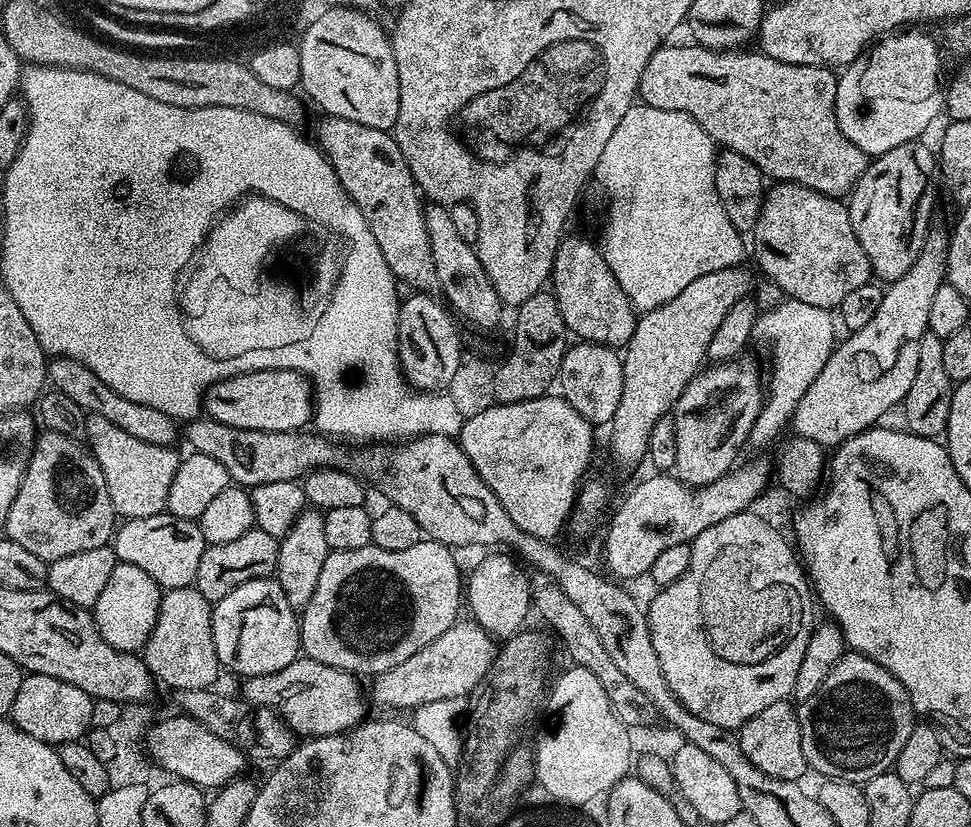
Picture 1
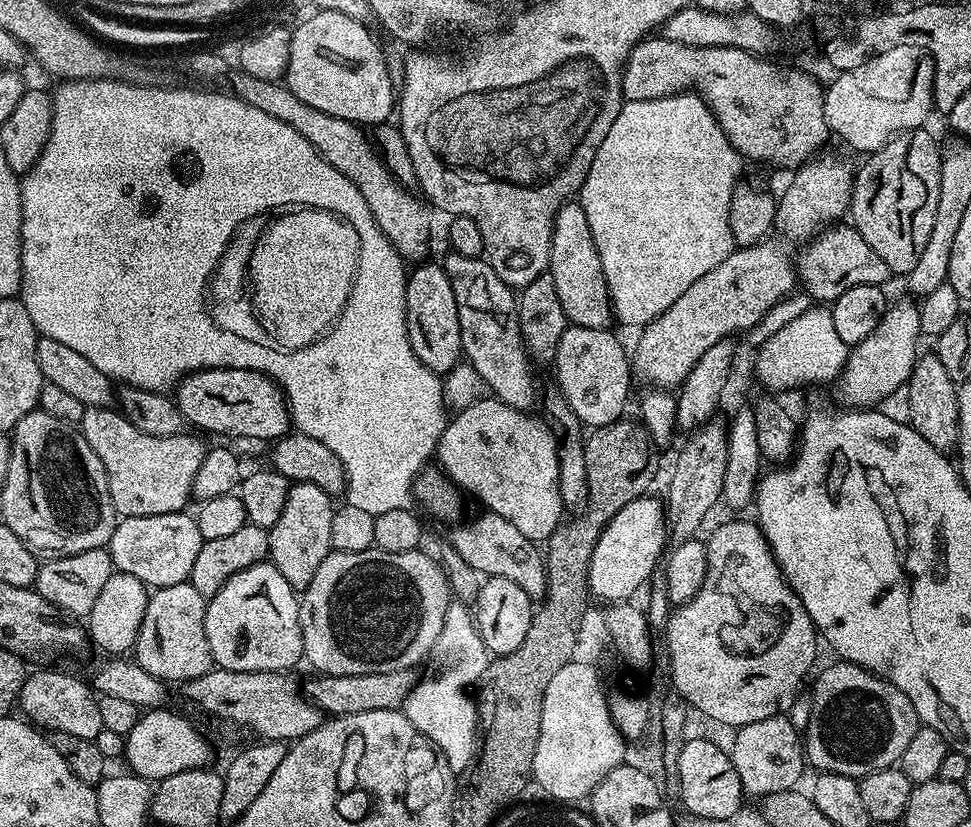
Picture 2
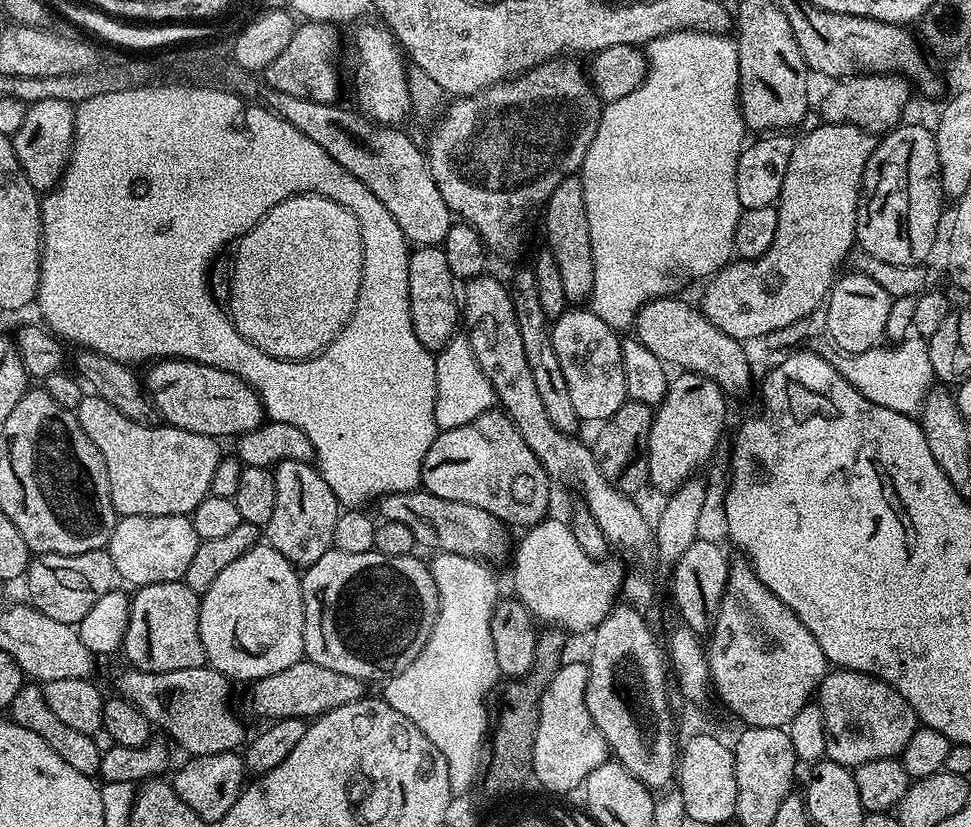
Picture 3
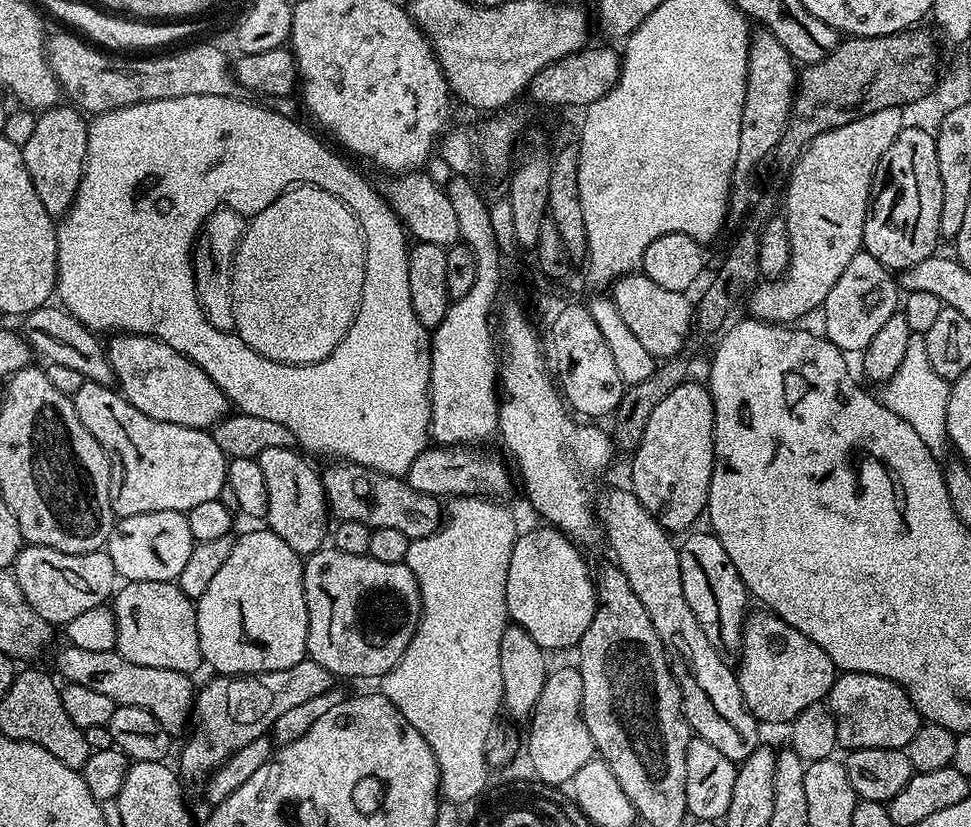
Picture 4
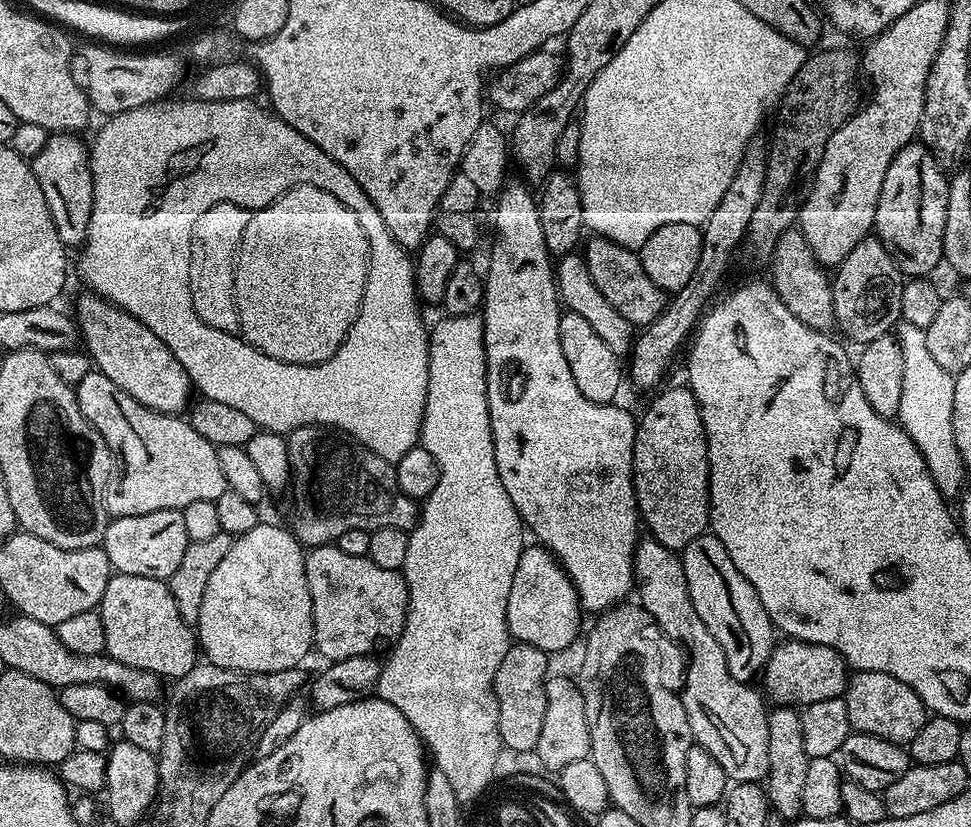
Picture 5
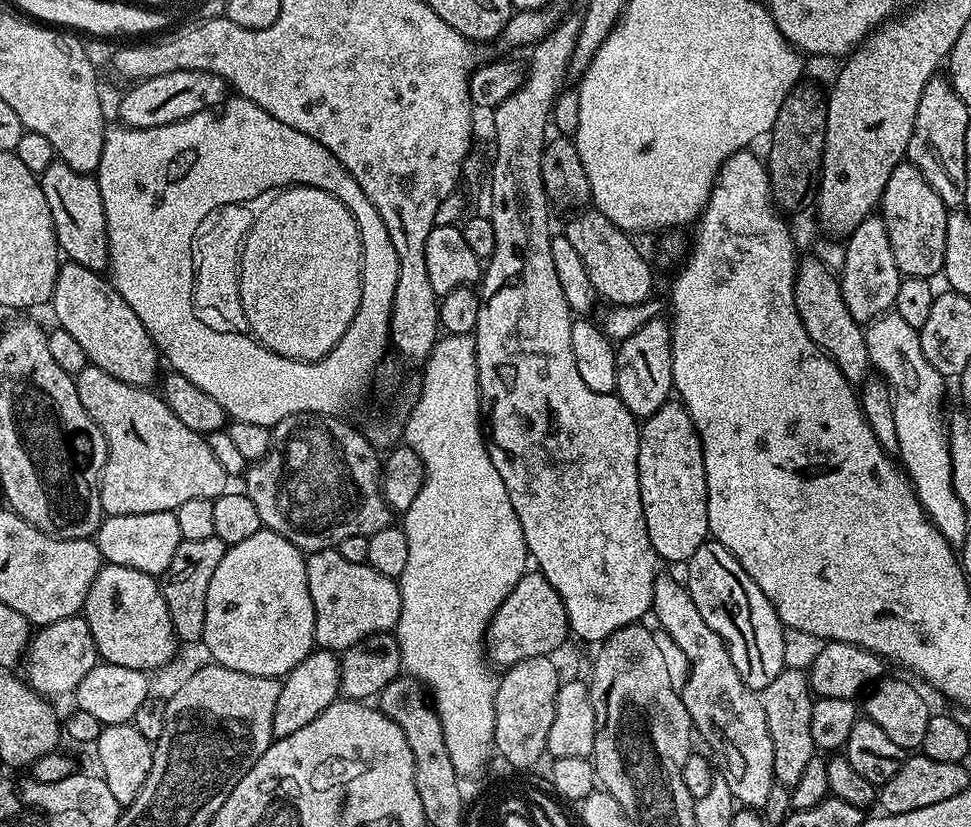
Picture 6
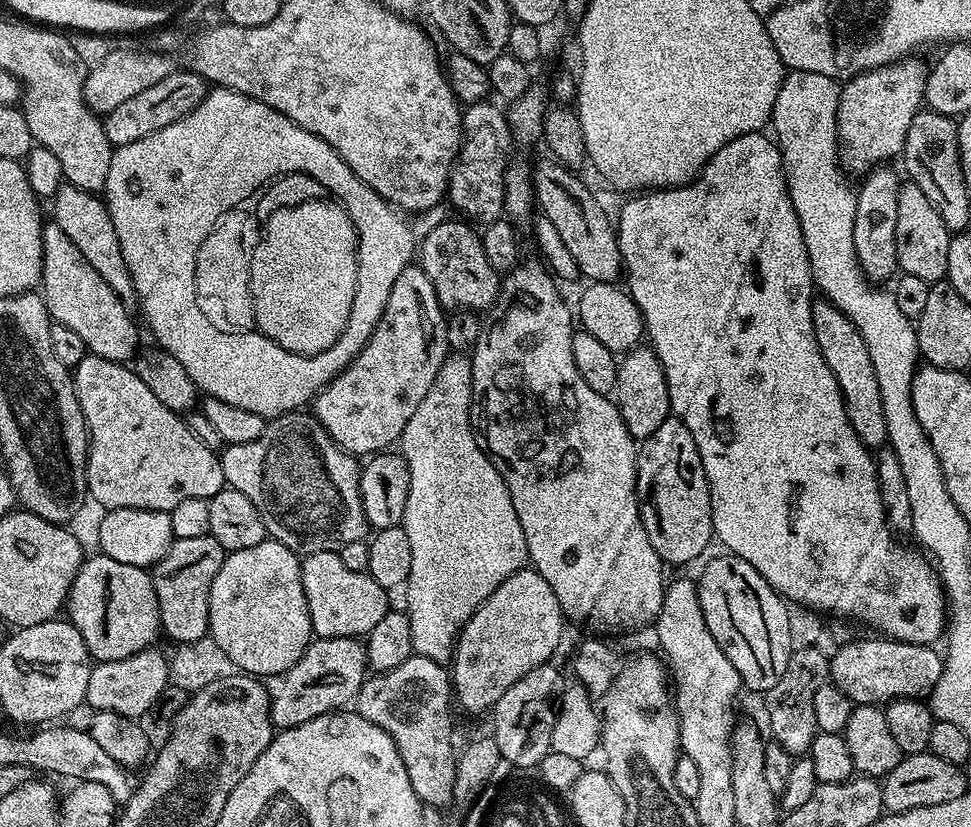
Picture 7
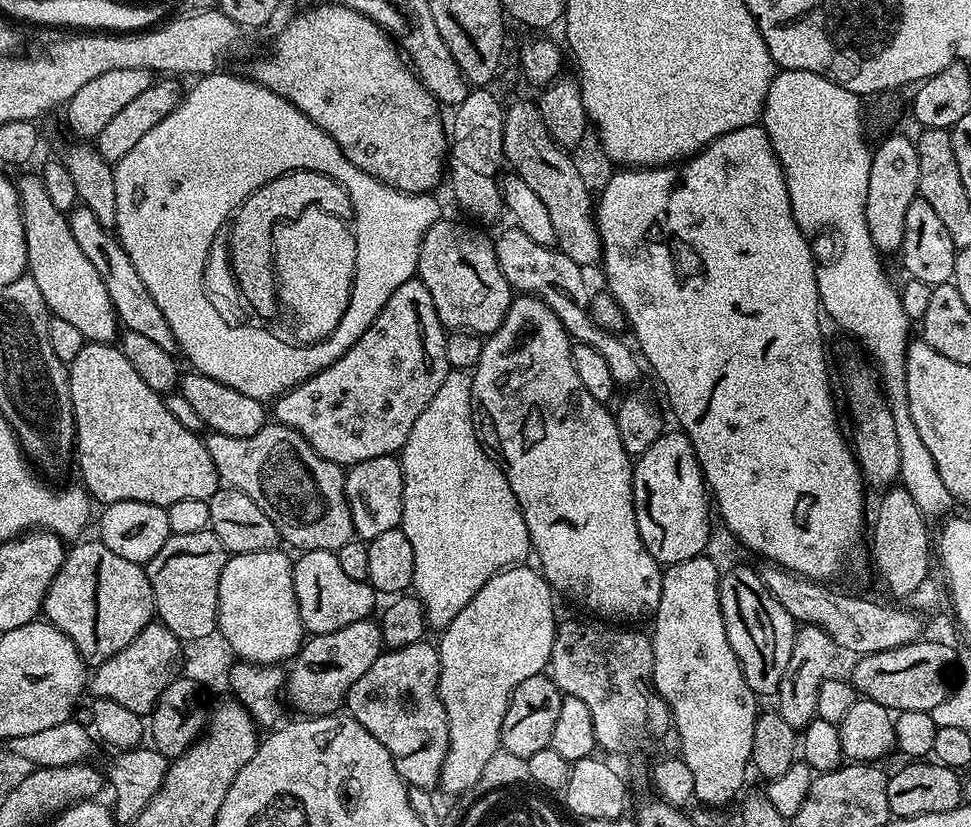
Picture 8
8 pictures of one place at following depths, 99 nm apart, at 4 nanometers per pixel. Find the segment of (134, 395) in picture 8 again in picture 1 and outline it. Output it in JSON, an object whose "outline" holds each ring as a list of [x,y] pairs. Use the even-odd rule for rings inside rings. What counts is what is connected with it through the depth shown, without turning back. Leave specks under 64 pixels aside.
{"outline":[[[97,416],[85,419],[84,434],[86,447],[106,478],[110,502],[117,517],[124,520],[150,518],[167,509],[170,482],[174,482],[174,474],[178,474],[182,459],[175,447],[150,446],[150,442],[133,438],[131,434],[126,434],[126,430],[114,426],[114,422],[106,422],[106,418]]]}

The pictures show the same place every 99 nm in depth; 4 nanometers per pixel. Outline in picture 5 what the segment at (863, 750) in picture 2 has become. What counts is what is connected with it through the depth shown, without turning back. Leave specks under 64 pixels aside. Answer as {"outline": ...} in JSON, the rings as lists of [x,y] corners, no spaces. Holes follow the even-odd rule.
{"outline":[[[856,672],[849,675],[843,697],[853,732],[870,734],[874,738],[886,738],[886,742],[901,746],[908,745],[930,719],[930,713],[924,707],[922,698],[918,698],[918,694],[914,694],[914,690],[906,686],[906,682],[890,678],[890,674]]]}

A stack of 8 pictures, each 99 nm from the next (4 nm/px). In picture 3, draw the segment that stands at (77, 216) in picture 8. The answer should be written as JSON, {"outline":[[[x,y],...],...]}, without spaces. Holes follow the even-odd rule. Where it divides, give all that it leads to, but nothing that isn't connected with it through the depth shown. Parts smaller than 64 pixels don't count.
{"outline":[[[46,98],[45,101],[28,105],[22,126],[18,126],[16,133],[10,137],[18,166],[22,166],[22,174],[26,174],[30,186],[34,186],[37,193],[44,194],[57,187],[58,177],[64,171],[70,155],[75,121],[73,105],[58,98]]]}

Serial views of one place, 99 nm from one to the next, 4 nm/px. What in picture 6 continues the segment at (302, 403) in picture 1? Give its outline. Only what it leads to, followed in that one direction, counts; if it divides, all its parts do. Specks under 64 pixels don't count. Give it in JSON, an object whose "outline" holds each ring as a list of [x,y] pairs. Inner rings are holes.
{"outline":[[[71,262],[61,263],[56,285],[52,291],[51,308],[56,315],[55,323],[65,328],[82,345],[82,350],[86,350],[86,358],[91,367],[106,370],[106,374],[118,378],[118,382],[126,382],[135,388],[148,388],[155,380],[157,383],[162,357],[156,350],[156,344],[148,337],[146,326],[140,321],[138,314],[134,314],[126,298],[118,294],[118,290],[107,275],[91,272],[86,266],[78,266]]]}

